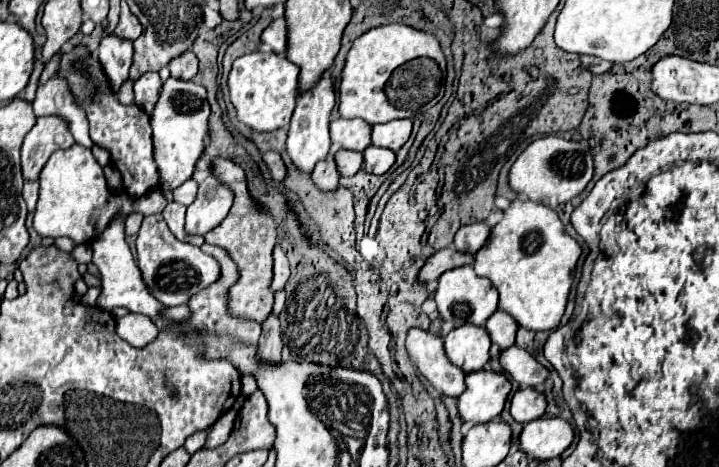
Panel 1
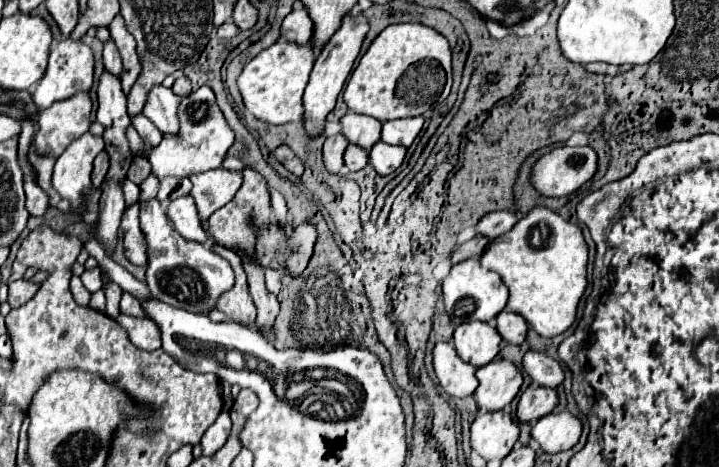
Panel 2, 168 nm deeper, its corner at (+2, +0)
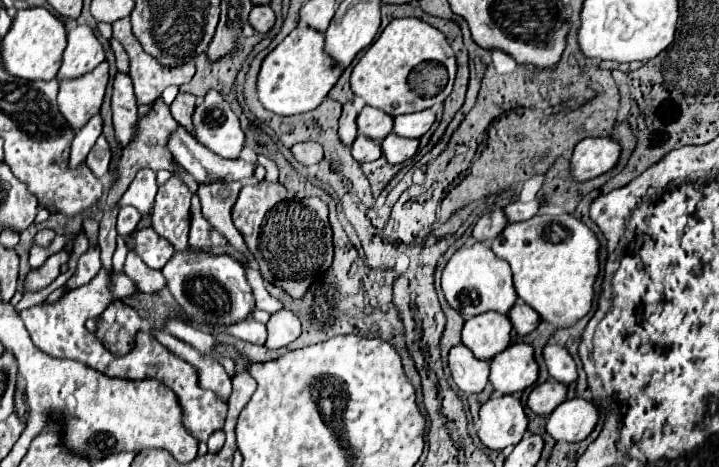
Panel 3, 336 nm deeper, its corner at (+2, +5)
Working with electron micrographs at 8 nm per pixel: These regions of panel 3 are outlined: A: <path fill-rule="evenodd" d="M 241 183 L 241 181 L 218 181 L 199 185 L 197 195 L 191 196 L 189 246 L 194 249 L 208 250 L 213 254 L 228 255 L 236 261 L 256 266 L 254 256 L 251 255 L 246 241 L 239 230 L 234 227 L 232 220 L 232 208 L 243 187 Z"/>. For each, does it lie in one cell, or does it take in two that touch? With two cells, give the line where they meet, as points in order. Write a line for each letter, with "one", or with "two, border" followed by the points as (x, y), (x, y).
A: two, border (197, 194), (203, 217), (243, 255), (247, 262)

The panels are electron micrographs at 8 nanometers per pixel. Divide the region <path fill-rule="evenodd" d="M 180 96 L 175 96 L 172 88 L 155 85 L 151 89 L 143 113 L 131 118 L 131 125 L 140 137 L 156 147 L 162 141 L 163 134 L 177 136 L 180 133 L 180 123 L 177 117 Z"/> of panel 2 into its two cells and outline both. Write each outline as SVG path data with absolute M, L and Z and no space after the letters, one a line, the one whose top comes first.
M155 85L151 89L143 110L143 115L150 119L161 133L166 136L177 136L180 123L177 117L180 96L175 96L172 88Z
M143 113L132 117L130 121L146 144L154 148L162 141L163 133Z

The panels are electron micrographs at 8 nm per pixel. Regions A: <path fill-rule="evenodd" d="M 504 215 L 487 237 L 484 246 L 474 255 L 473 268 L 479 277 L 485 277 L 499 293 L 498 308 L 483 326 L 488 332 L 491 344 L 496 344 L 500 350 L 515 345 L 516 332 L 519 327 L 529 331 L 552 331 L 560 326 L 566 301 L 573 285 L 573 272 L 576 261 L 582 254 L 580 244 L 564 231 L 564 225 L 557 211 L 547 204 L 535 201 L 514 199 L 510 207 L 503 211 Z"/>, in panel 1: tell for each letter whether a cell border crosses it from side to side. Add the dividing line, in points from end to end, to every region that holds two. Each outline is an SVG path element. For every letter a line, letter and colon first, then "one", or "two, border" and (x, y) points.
A: two, border (497, 310), (506, 313), (519, 326)

